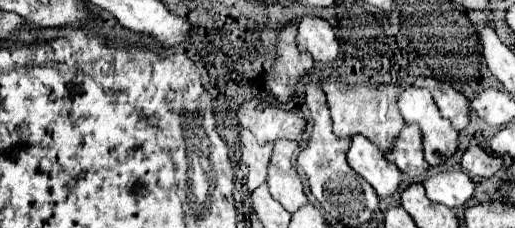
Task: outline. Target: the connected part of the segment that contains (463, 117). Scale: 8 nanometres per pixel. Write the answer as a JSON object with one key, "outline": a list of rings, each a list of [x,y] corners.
{"outline":[[[420,77],[420,79],[416,79],[414,85],[426,87],[432,93],[432,97],[434,97],[440,113],[446,119],[452,121],[452,125],[456,127],[456,131],[462,131],[468,125],[468,121],[470,121],[470,101],[462,93],[458,93],[456,89],[452,89],[448,83],[436,81],[432,77],[428,77],[428,79]]]}

